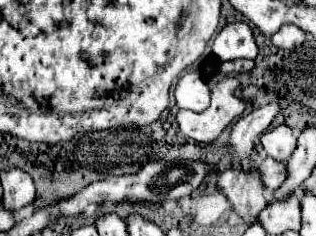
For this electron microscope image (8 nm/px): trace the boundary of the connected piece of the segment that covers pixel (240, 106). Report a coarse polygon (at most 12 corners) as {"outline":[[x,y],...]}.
{"outline":[[220,80],[204,112],[180,110],[184,136],[212,142],[242,116],[240,82]]}

